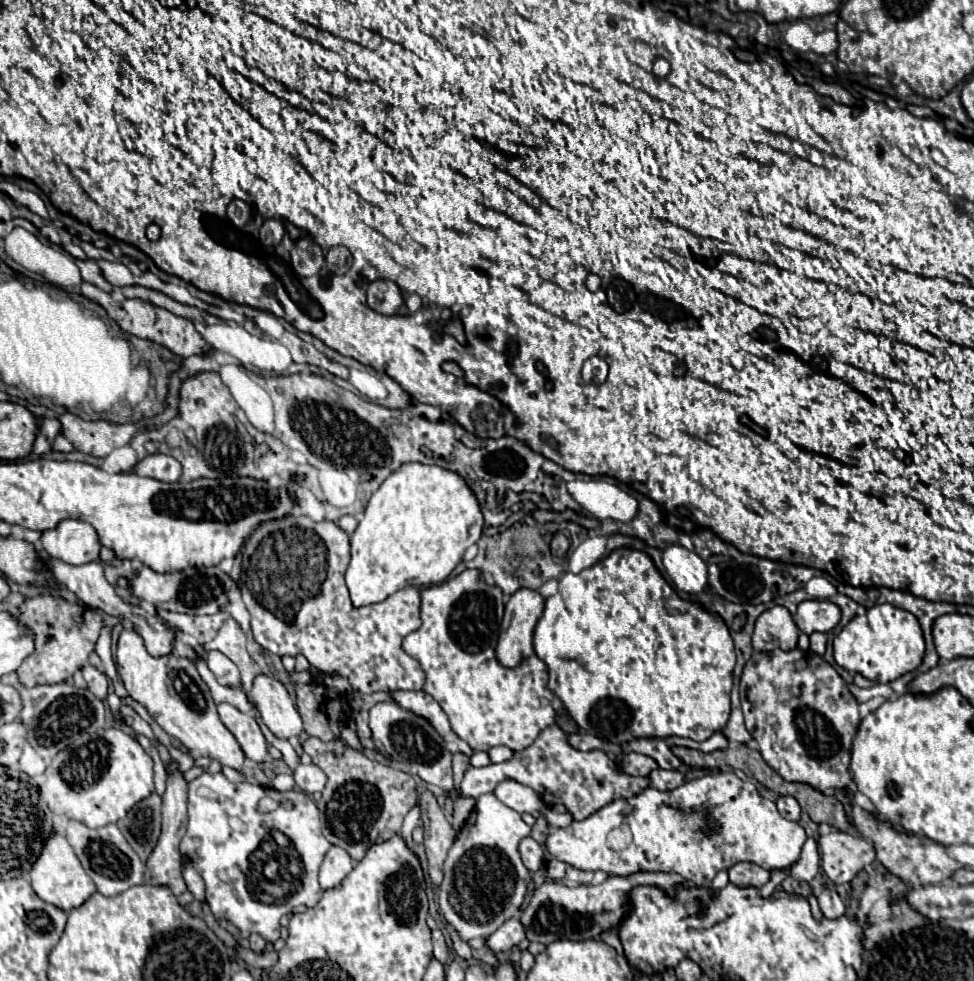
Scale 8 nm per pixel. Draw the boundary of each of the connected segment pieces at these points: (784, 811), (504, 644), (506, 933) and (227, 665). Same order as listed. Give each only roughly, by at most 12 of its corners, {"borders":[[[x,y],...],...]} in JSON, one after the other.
{"borders":[[[779,797],[777,809],[789,821],[801,819],[793,797]],[[519,589],[505,605],[495,647],[503,667],[533,655],[545,599]],[[513,917],[489,939],[493,951],[509,951],[525,939],[523,923]],[[219,651],[205,661],[221,685],[239,687],[239,669]]]}

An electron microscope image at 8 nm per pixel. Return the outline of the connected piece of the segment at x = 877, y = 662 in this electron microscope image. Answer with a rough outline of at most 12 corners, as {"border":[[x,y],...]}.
{"border":[[875,605],[835,637],[835,661],[873,683],[925,657],[913,613]]}

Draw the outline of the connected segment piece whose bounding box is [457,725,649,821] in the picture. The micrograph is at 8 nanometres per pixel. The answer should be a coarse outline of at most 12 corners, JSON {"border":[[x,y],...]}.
{"border":[[551,725],[507,763],[469,767],[459,797],[503,779],[561,803],[581,821],[647,777],[605,751],[577,751]]}

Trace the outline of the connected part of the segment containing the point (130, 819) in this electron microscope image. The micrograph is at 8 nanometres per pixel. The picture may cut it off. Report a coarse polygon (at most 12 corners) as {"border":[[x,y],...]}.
{"border":[[161,797],[143,799],[117,825],[147,861],[161,833]]}

